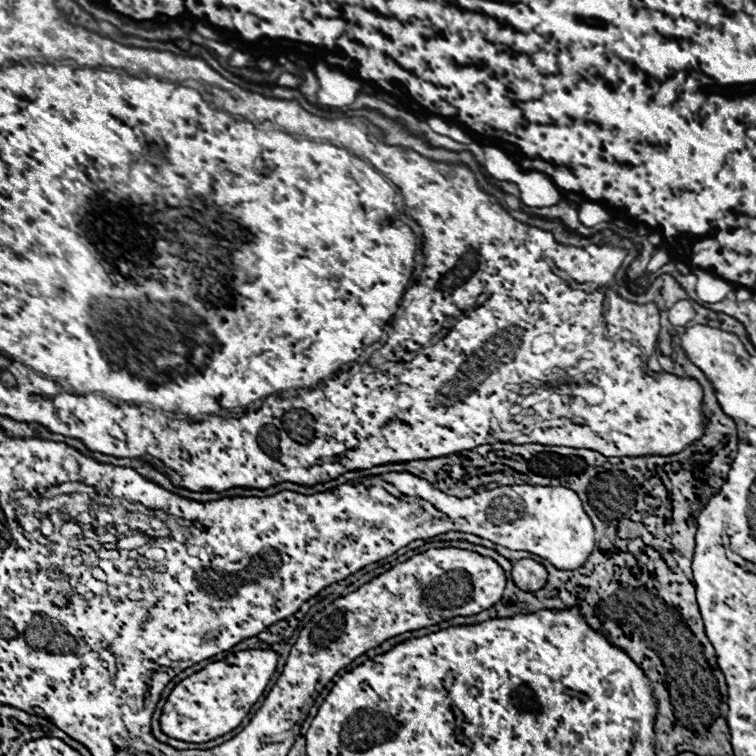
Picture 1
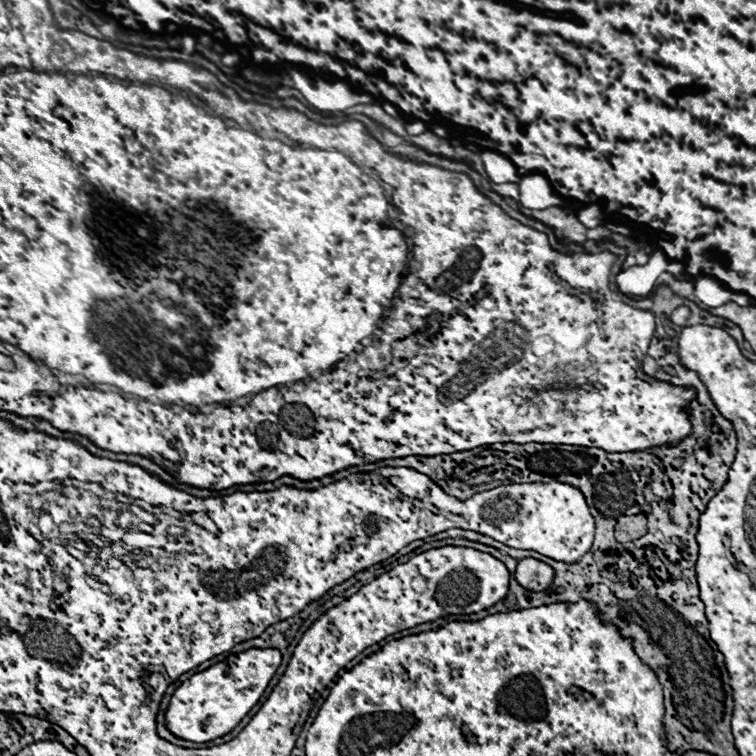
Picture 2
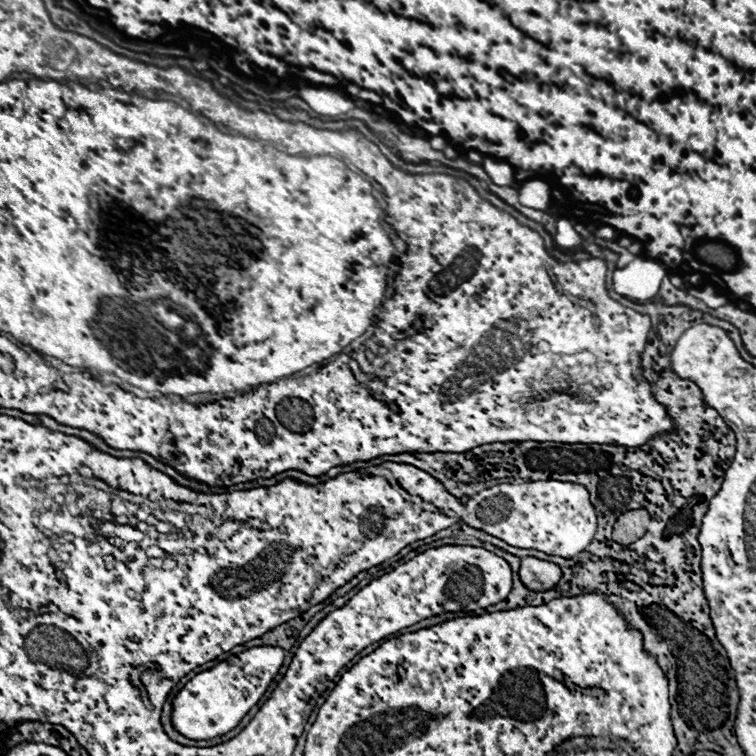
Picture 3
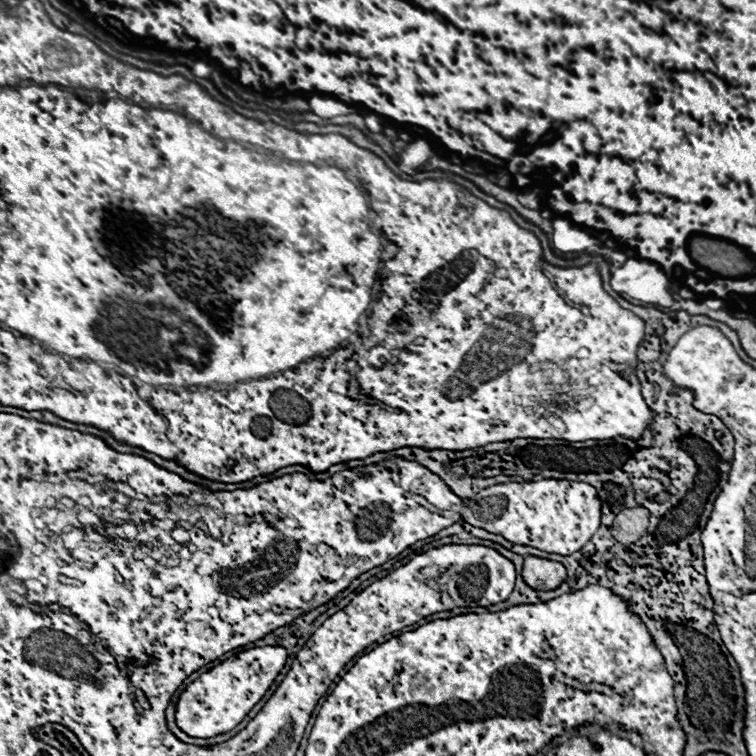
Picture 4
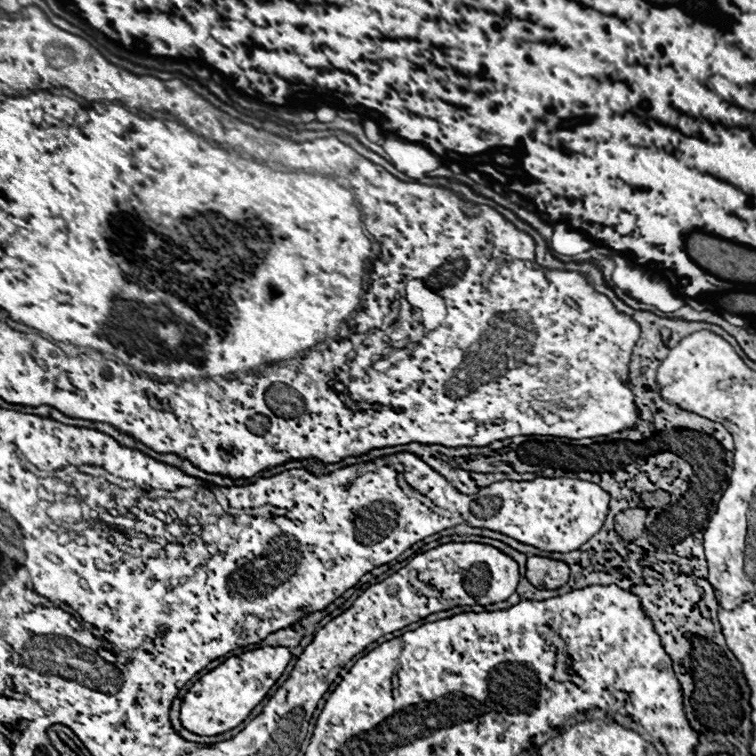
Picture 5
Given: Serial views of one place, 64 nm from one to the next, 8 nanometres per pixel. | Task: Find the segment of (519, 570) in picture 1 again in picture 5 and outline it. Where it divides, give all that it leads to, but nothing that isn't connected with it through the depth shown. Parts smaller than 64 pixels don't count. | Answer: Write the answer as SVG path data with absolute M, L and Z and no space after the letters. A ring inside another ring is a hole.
M530 556L526 562L526 578L540 588L540 584L548 590L560 588L570 578L570 568L566 562L542 558L542 556Z

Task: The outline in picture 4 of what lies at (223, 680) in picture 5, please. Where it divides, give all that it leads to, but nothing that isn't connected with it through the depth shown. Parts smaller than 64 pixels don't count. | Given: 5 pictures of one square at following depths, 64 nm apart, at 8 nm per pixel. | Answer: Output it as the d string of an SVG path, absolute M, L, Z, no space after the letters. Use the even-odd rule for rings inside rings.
M282 646L250 648L238 656L228 658L210 672L204 672L198 680L188 684L176 704L176 724L182 732L194 738L210 738L224 734L238 726L244 716L262 700L276 676L282 672L288 660L288 652Z

